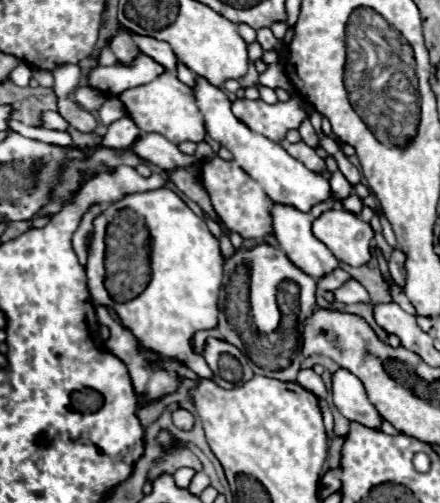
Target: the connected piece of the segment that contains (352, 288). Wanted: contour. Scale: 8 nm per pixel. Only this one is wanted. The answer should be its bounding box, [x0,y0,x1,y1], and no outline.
[334,280,370,304]

